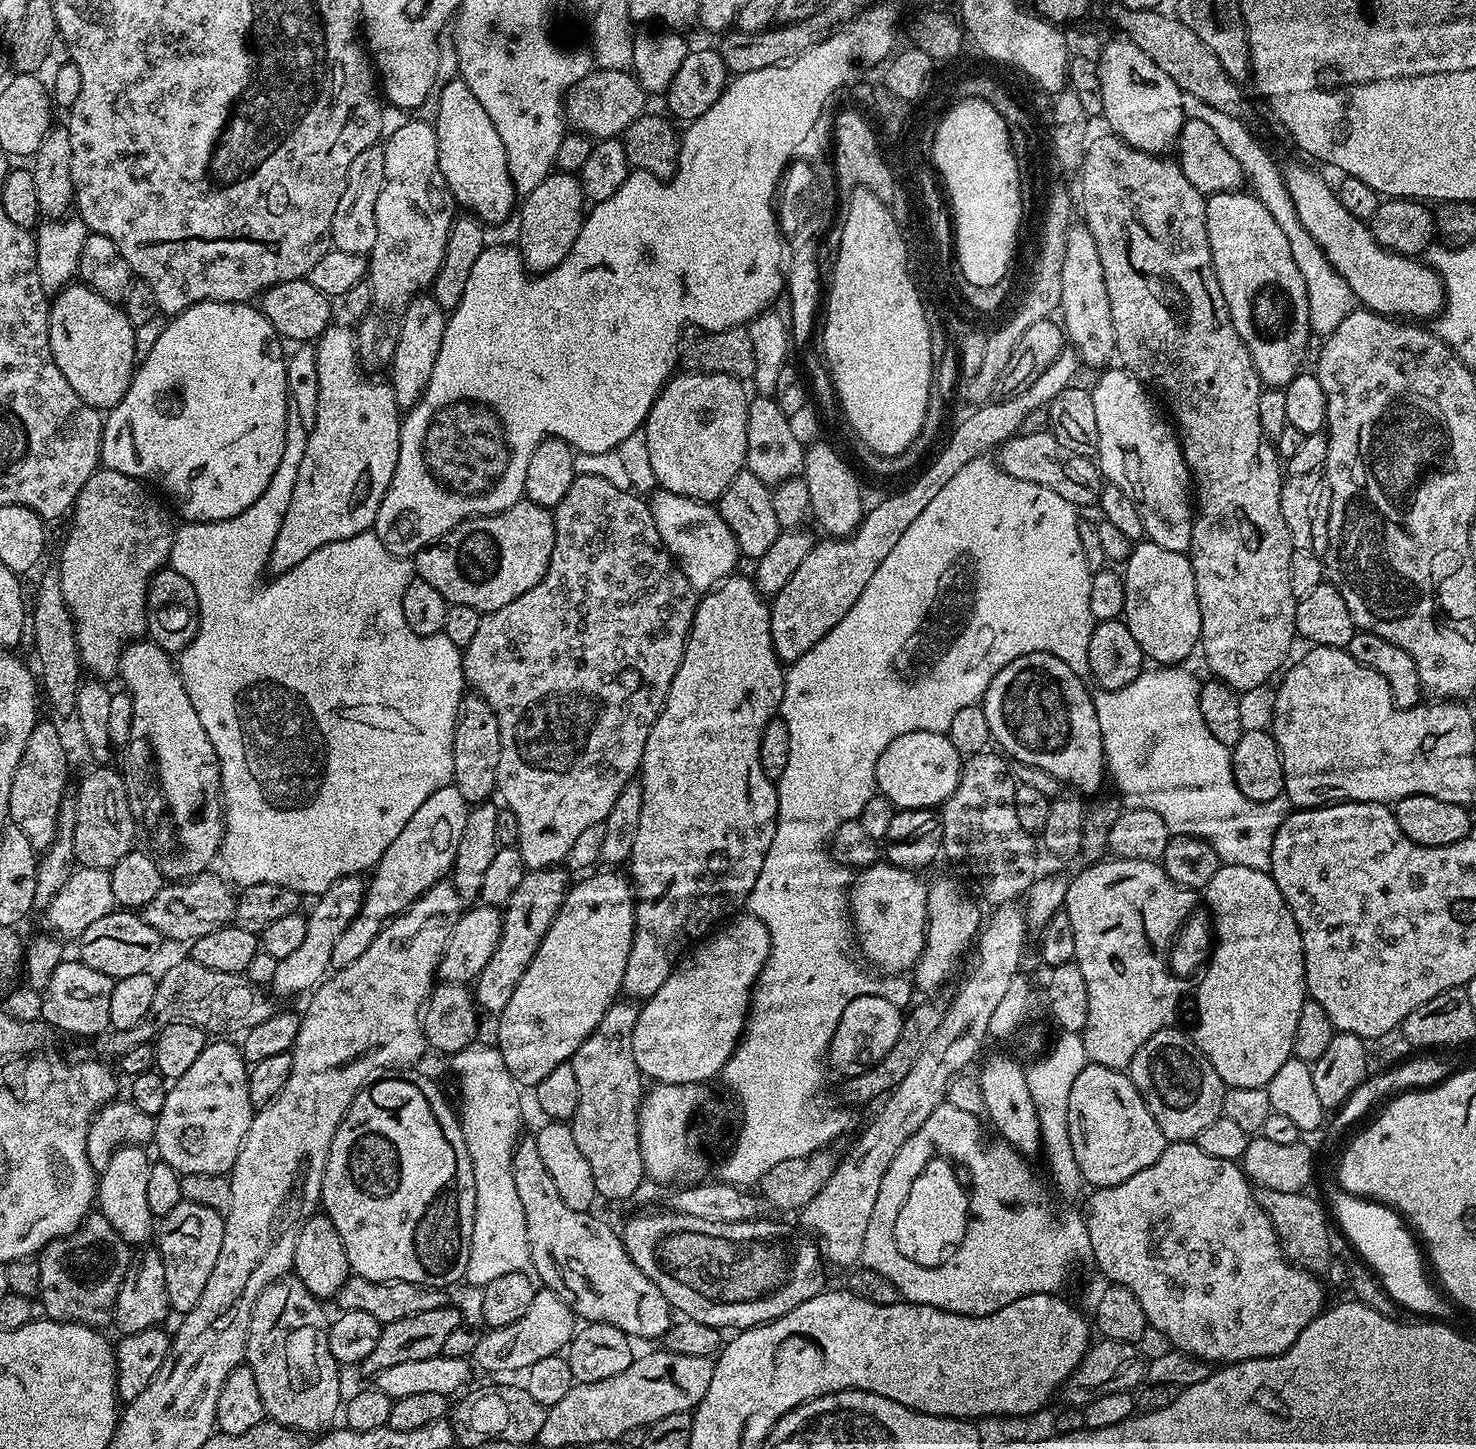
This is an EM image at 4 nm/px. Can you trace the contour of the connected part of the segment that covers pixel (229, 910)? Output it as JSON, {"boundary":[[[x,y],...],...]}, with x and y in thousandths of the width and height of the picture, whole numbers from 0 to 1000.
{"boundary":[[[146,601],[136,602],[127,607],[114,609],[96,628],[98,636],[112,649],[120,649],[127,652],[145,642],[158,637],[160,631],[160,619],[158,611],[151,604],[146,605]]]}

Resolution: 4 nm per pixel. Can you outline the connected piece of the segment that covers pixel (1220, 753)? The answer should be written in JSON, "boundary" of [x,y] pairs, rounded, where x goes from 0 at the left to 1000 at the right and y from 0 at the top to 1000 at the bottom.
{"boundary":[[[783,460],[778,467],[773,465],[766,473],[760,473],[760,476],[745,476],[741,480],[744,501],[747,504],[750,535],[756,540],[755,546],[760,550],[762,558],[782,559],[782,562],[790,567],[794,577],[814,578],[822,584],[829,596],[859,602],[863,576],[873,563],[874,556],[869,549],[860,553],[850,553],[839,545],[835,533],[835,520],[817,504],[814,490],[812,490],[814,470],[810,469],[804,462]]]}

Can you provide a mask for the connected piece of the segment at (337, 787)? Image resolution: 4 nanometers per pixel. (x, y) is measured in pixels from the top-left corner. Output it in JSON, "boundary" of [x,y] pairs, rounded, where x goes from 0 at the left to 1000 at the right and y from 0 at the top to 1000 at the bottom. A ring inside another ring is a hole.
{"boundary":[[[198,280],[194,284],[194,308],[192,315],[183,331],[183,335],[178,340],[171,349],[168,349],[164,355],[159,357],[148,359],[145,361],[134,361],[128,360],[119,365],[117,371],[116,385],[114,390],[121,393],[121,396],[128,400],[134,411],[135,435],[134,438],[121,453],[121,463],[126,473],[126,479],[129,479],[129,484],[131,484],[131,490],[134,490],[134,496],[137,498],[137,504],[142,509],[145,518],[149,524],[149,540],[150,542],[152,556],[152,581],[150,594],[154,598],[153,605],[158,611],[163,614],[169,613],[178,609],[183,609],[186,611],[194,611],[207,619],[213,620],[220,616],[226,609],[232,605],[241,605],[249,602],[255,598],[255,596],[262,589],[262,585],[272,576],[272,570],[280,565],[283,556],[294,548],[294,545],[303,544],[307,540],[308,534],[308,504],[312,496],[312,487],[316,480],[314,471],[314,453],[313,449],[305,443],[301,439],[284,439],[278,435],[275,429],[275,424],[272,424],[272,410],[275,410],[275,404],[280,399],[280,389],[278,386],[268,384],[262,380],[262,377],[256,372],[254,366],[250,366],[232,374],[224,374],[210,385],[209,389],[202,388],[198,396],[198,406],[195,406],[195,400],[190,396],[181,403],[176,403],[180,396],[182,382],[184,382],[188,366],[190,365],[194,351],[199,341],[199,333],[201,331],[202,322],[207,311],[209,297],[205,294],[203,282]],[[190,406],[195,406],[198,411],[195,411],[195,417],[187,422],[183,417],[187,417],[187,411],[190,411]],[[177,538],[182,543],[182,549],[171,549],[173,540]]]}

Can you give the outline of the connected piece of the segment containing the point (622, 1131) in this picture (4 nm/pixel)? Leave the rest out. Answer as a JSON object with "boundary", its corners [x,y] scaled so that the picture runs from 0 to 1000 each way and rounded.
{"boundary":[[[418,692],[411,697],[408,705],[392,722],[386,734],[392,744],[392,766],[386,774],[389,789],[400,802],[402,810],[404,826],[409,828],[425,828],[438,817],[432,772],[434,760],[438,753],[437,743],[434,742],[432,733],[430,733],[428,712],[432,705],[434,696],[430,692]]]}

